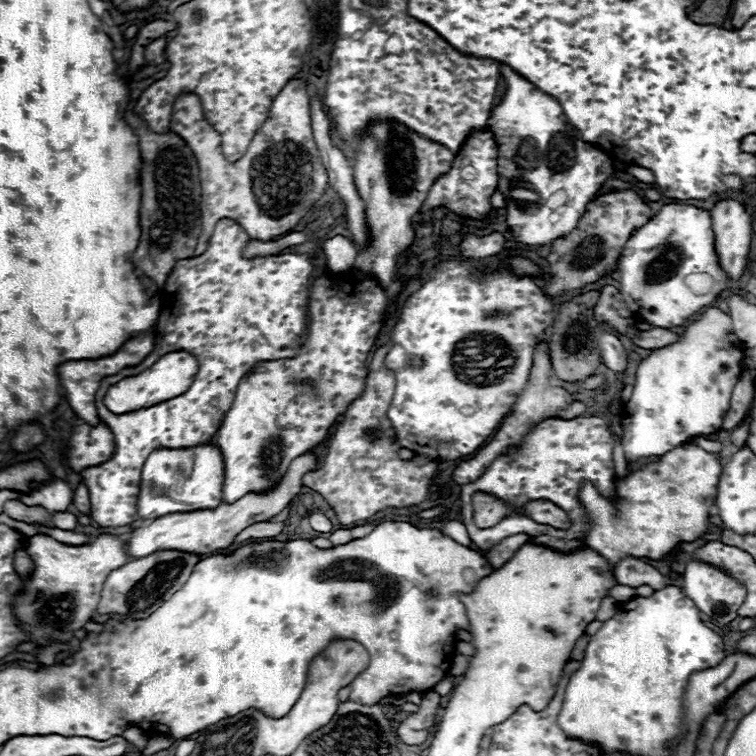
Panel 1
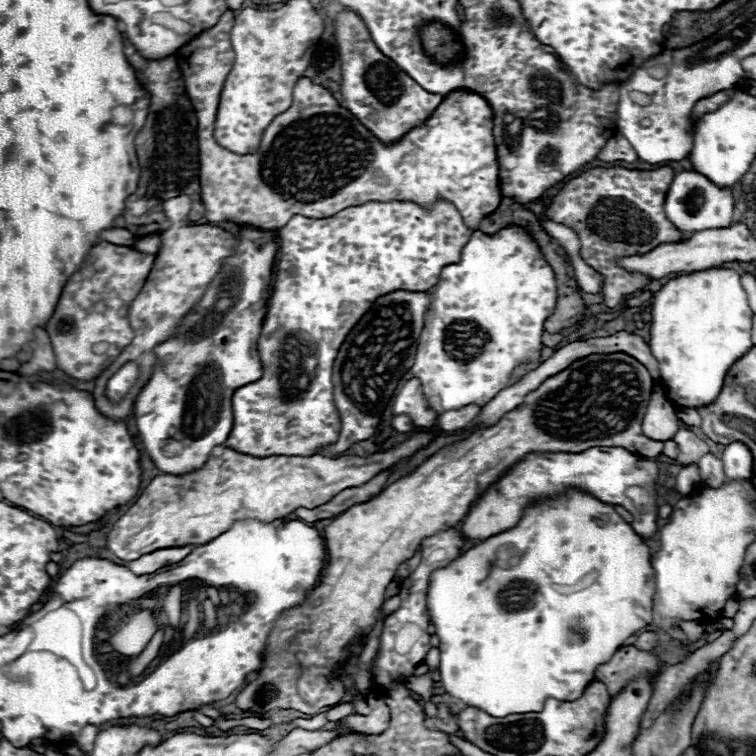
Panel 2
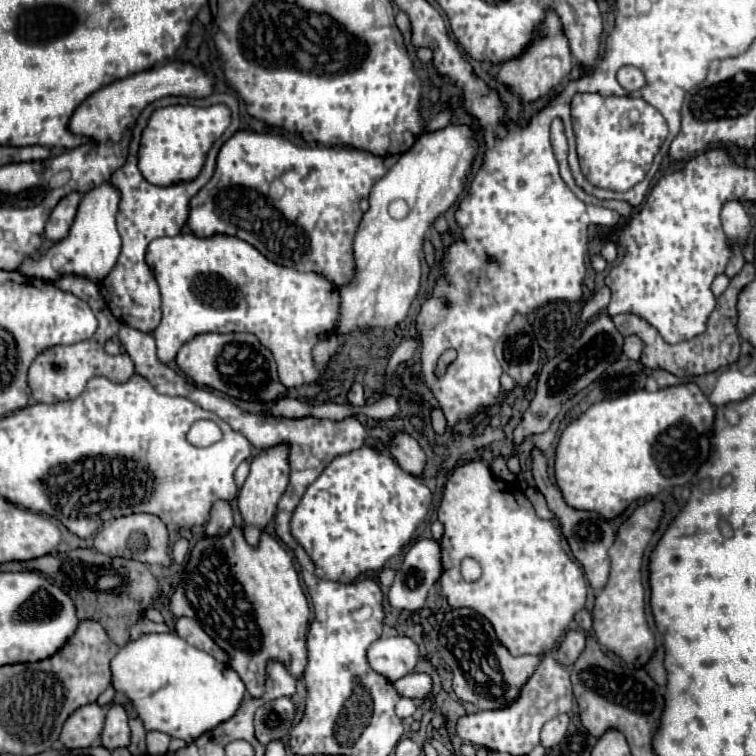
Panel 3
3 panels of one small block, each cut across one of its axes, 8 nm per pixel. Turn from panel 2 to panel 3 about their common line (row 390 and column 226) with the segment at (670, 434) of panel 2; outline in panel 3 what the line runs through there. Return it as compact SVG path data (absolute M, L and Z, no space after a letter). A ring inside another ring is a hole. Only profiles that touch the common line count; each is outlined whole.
M178 618L174 630L176 630L178 636L184 638L188 644L192 644L192 646L208 652L208 654L214 656L218 662L224 662L224 664L230 662L230 656L228 656L220 646L216 646L216 642L212 642L212 638L198 626L196 620L192 620L192 618Z

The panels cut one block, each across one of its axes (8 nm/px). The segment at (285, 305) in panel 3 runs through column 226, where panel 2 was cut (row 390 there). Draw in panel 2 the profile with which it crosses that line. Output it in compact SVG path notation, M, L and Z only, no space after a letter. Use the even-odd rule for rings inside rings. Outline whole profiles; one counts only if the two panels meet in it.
M444 198L436 200L434 206L420 206L416 202L408 202L408 200L390 200L390 202L366 202L362 206L350 206L344 208L342 212L328 216L328 218L306 218L306 216L292 216L288 220L288 224L284 228L280 228L278 232L278 240L280 240L280 250L278 250L278 264L276 264L276 276L274 276L274 290L272 290L272 298L268 302L268 312L262 324L262 332L258 338L258 354L260 360L264 364L264 374L258 382L246 384L242 388L238 388L232 396L232 410L234 410L234 426L232 432L226 440L226 446L232 446L238 452L250 454L250 456L312 456L316 454L318 448L324 448L328 444L334 444L340 436L342 430L342 422L338 416L338 410L334 406L332 400L332 364L334 358L338 354L340 344L344 342L346 334L350 332L350 328L354 328L354 324L358 324L358 320L368 312L370 304L378 298L384 296L386 292L396 292L396 290L408 290L408 292L426 292L428 288L436 286L440 270L448 264L454 264L460 260L462 248L466 244L466 240L472 236L472 230L468 230L468 226L464 224L460 212L456 210L456 206Z

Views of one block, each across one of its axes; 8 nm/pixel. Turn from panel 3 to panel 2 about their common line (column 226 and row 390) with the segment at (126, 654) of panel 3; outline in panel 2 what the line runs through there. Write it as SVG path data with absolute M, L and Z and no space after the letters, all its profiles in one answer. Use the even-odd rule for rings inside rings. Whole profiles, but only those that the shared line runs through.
M706 268L668 280L652 296L650 350L660 362L666 396L680 408L714 402L730 366L750 348L752 316L740 276L728 268Z

